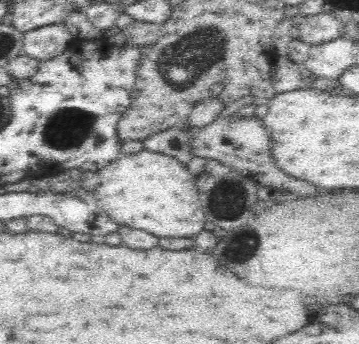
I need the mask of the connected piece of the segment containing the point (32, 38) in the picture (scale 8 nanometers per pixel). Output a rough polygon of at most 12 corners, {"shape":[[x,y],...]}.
{"shape":[[62,23],[23,34],[21,54],[45,61],[74,38]]}

